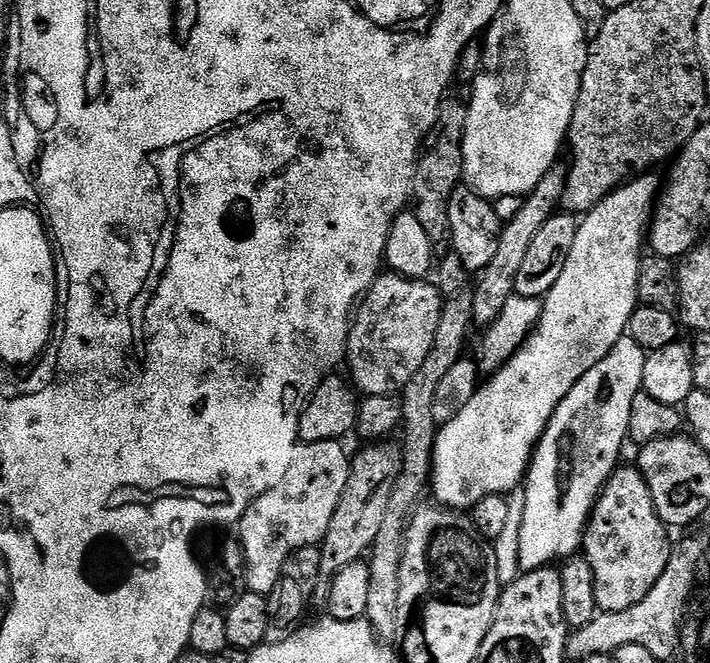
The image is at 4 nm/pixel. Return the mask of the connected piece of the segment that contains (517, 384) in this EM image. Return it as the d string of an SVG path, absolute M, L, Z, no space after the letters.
M641 174L628 181L627 184L621 184L616 191L612 192L605 200L598 202L598 206L594 206L579 221L576 237L574 238L574 247L570 250L570 258L566 258L566 267L562 269L562 275L559 276L558 282L554 282L554 286L548 291L547 296L543 297L542 307L540 309L540 322L538 327L533 331L532 335L524 341L524 345L513 354L512 357L504 364L499 365L495 369L496 372L492 376L492 381L485 383L478 388L470 405L459 413L451 422L443 425L437 431L436 445L434 446L434 454L432 455L432 475L430 477L431 495L436 495L441 505L453 510L470 510L478 502L482 502L482 498L487 496L502 496L511 494L521 487L522 481L525 479L529 464L532 463L532 453L535 452L537 444L540 443L542 434L546 430L546 426L550 422L550 418L556 413L556 408L562 402L562 398L566 398L566 394L570 394L570 390L577 382L584 377L594 366L598 366L598 362L602 362L602 358L606 358L606 354L610 354L610 350L614 350L614 346L619 342L628 331L628 323L633 314L636 313L640 295L638 294L638 278L640 277L640 263L642 261L642 251L646 244L646 233L650 228L650 217L656 207L656 201L662 191L661 181L656 181L652 174Z

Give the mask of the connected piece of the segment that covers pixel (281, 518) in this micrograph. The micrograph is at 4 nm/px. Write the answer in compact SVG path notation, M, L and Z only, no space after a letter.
M338 440L297 443L296 453L282 482L266 490L266 494L246 510L240 519L238 532L239 547L244 554L247 591L271 597L272 591L277 591L285 562L300 548L319 545L324 539L348 481L350 456L344 453L344 446Z

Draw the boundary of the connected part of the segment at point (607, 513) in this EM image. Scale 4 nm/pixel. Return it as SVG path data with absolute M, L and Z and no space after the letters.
M617 467L612 473L592 508L592 516L588 519L588 525L584 527L582 555L592 567L596 583L596 606L600 612L630 610L638 606L638 602L642 602L642 598L646 598L646 594L654 590L654 582L662 578L674 547L674 541L668 537L670 535L668 525L658 518L654 498L650 498L650 490L646 486L644 475L639 467L624 467Z

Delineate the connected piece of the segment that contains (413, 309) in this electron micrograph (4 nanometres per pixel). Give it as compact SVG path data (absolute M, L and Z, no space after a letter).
M381 274L364 293L351 319L346 353L347 375L364 396L396 396L418 374L434 346L445 297L435 283L395 274Z

